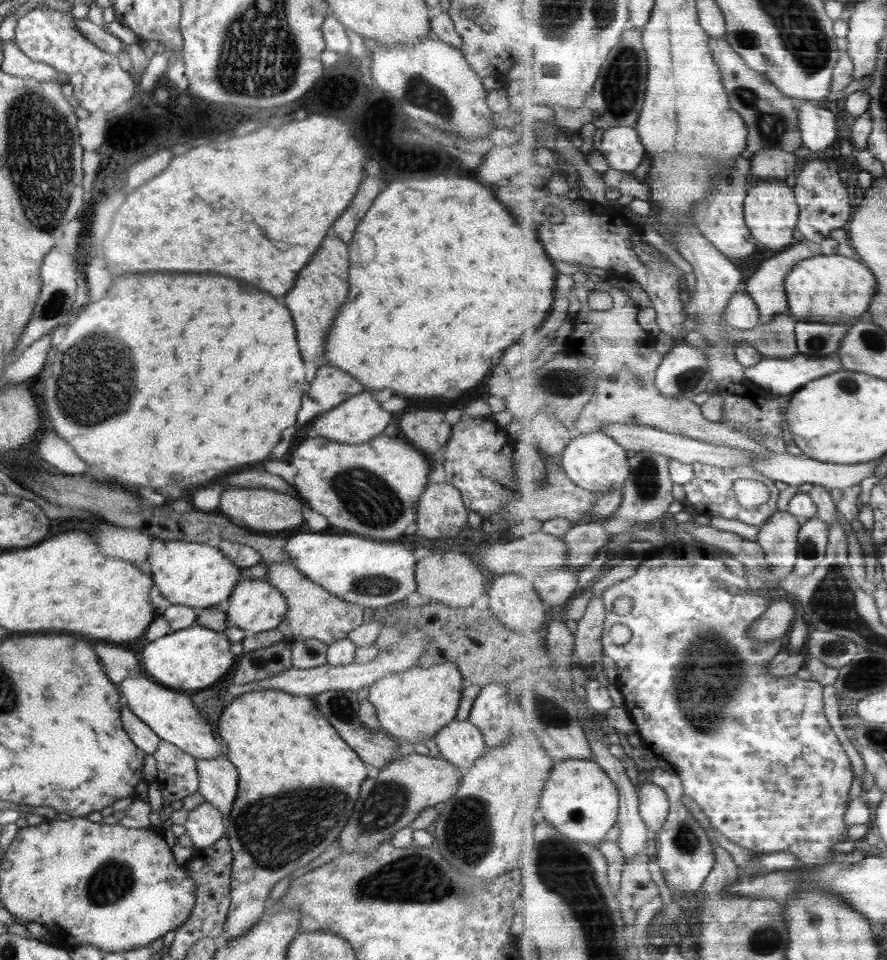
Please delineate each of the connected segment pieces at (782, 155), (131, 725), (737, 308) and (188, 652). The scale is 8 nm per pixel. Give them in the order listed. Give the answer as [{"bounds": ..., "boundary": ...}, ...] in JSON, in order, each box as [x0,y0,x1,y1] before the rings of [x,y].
[{"bounds":[751,150,799,181],"boundary":[[[786,150],[760,151],[754,154],[751,161],[754,175],[758,177],[787,181],[794,175],[794,172],[799,172],[796,154]]]},{"bounds":[121,700,161,754],"boundary":[[[124,700],[121,702],[121,721],[136,747],[144,751],[145,754],[153,754],[160,744],[161,738],[147,725],[141,718],[138,718],[129,708],[126,707]]]},{"bounds":[724,288,762,330],"boundary":[[[744,288],[732,297],[724,317],[727,324],[740,330],[752,330],[762,319],[759,303]]]},{"bounds":[142,624,235,692],"boundary":[[[197,624],[166,634],[156,642],[146,644],[142,658],[146,670],[144,675],[154,683],[177,692],[206,688],[233,668],[235,655],[230,652],[230,644],[224,634]]]}]

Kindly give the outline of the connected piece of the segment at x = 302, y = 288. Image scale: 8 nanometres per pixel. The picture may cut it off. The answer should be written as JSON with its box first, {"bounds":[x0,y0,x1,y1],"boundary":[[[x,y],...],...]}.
{"bounds":[284,238,348,362],"boundary":[[[326,238],[320,250],[312,256],[312,262],[300,270],[294,288],[286,294],[284,304],[290,310],[296,324],[298,348],[304,362],[326,362],[324,358],[324,342],[326,332],[330,330],[340,306],[348,296],[348,248],[338,238]]]}

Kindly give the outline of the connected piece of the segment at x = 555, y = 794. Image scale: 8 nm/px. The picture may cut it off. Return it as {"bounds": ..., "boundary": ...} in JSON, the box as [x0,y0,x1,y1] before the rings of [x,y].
{"bounds":[541,760,621,843],"boundary":[[[593,760],[558,762],[541,799],[541,818],[550,821],[574,842],[602,843],[619,824],[621,792],[608,771]]]}

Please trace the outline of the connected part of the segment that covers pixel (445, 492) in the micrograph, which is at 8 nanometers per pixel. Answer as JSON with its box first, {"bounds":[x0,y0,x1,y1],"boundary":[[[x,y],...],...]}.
{"bounds":[414,480,468,538],"boundary":[[[445,480],[429,482],[417,506],[414,530],[424,538],[452,538],[468,524],[467,511],[455,486]]]}

